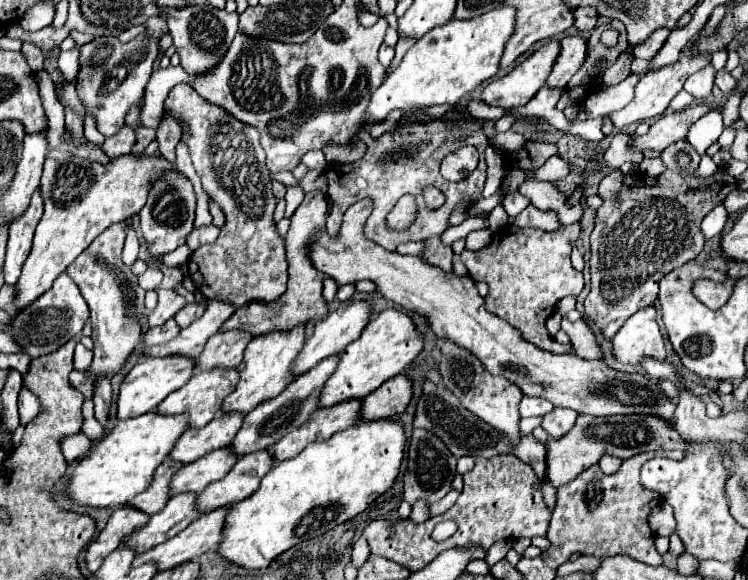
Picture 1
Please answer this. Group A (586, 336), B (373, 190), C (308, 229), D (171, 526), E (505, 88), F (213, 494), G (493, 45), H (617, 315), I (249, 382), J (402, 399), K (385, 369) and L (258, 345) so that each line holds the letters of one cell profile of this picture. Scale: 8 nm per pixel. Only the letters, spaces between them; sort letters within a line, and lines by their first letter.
A
B
C
D
E
F
G
H
I L
J
K

